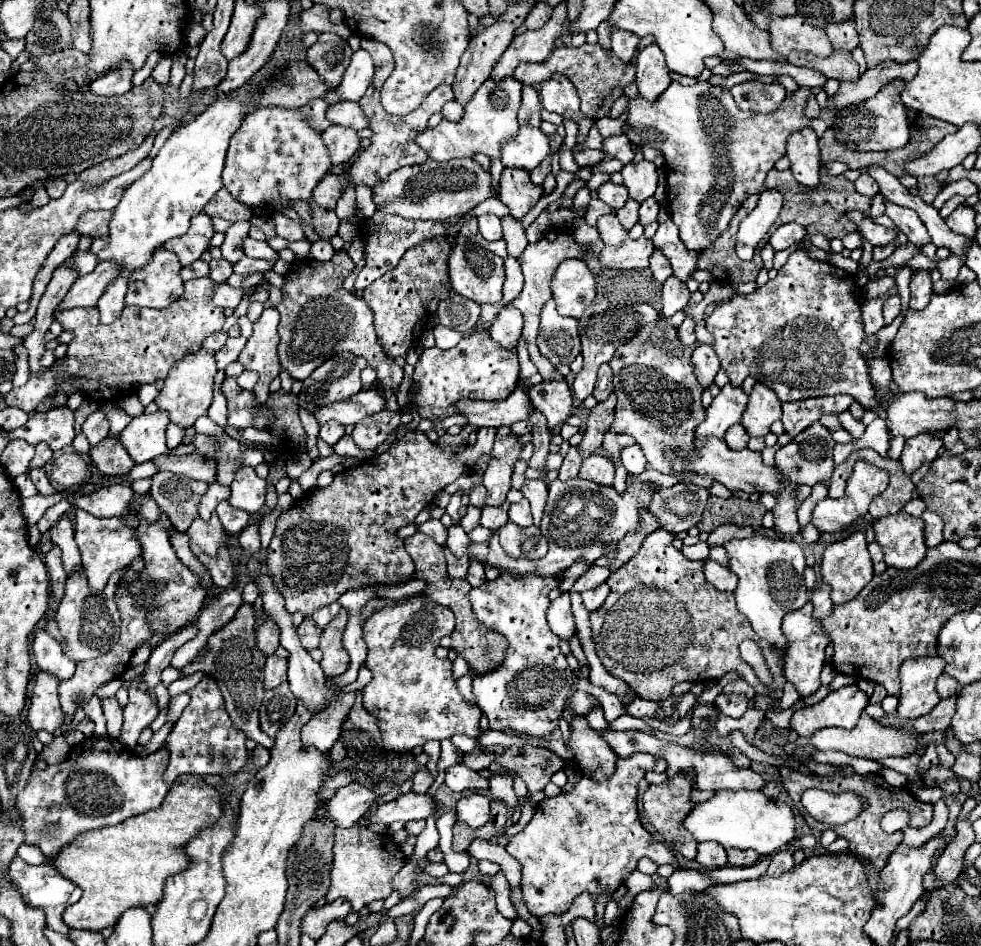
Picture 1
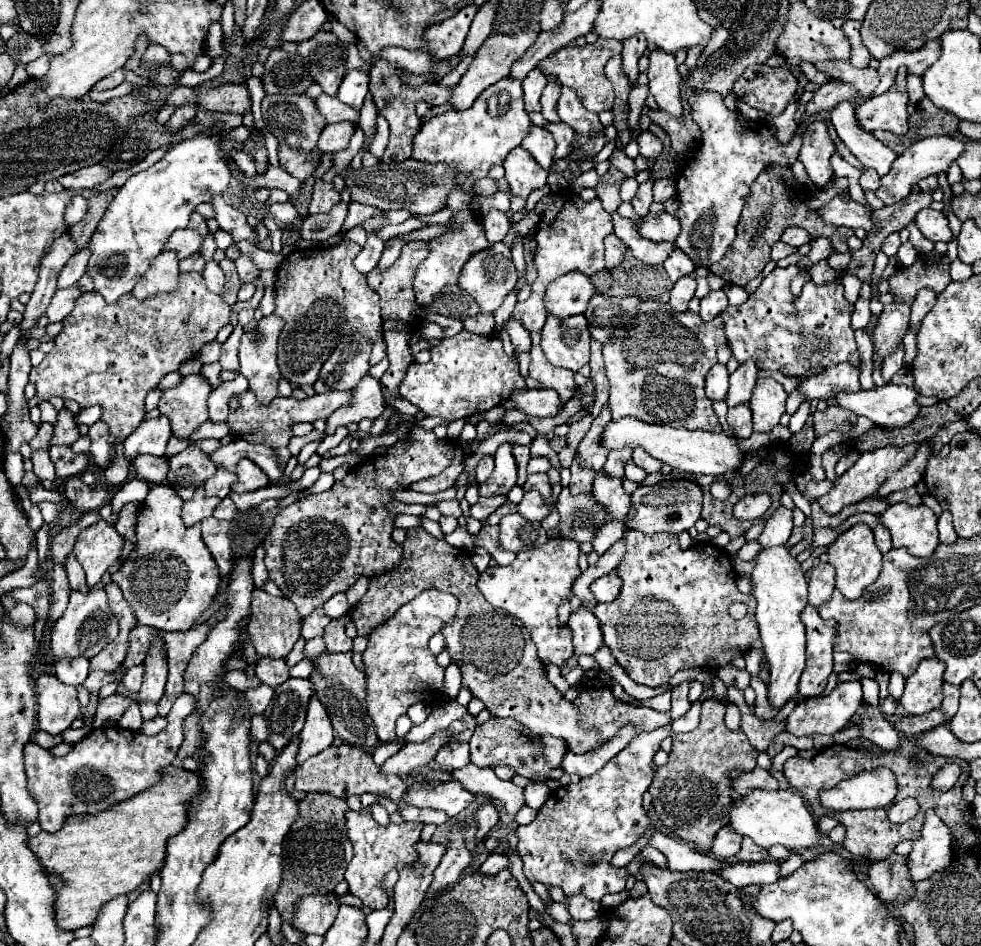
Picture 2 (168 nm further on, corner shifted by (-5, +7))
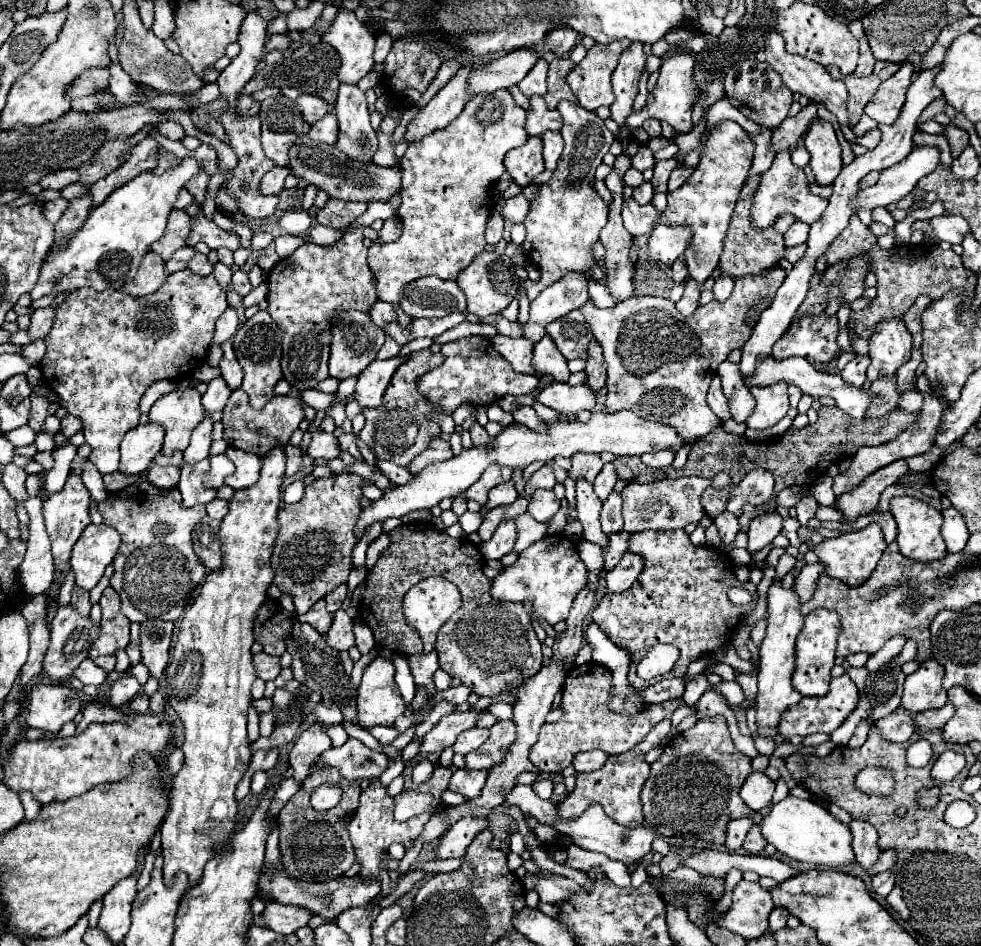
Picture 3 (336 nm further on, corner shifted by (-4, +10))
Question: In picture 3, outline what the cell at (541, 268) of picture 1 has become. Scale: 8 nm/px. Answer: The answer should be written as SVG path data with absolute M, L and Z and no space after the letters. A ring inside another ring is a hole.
M562 100L558 112L564 122L560 134L564 136L566 146L552 178L546 184L540 184L536 198L532 198L530 212L524 220L526 240L520 244L526 258L542 274L540 282L524 282L530 300L534 300L546 286L560 280L566 272L586 272L594 280L604 278L604 272L592 258L592 246L598 242L598 234L608 222L608 206L596 194L592 182L594 170L602 164L604 154L614 142L614 134L604 126L604 120L598 118L596 112L588 112L580 108L580 104Z

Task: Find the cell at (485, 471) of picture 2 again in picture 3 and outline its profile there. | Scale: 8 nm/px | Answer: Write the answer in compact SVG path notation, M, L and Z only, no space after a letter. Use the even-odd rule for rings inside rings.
M474 422L472 424L472 428L468 430L470 432L470 436L472 436L472 444L474 446L480 446L480 444L488 444L488 440L490 440L490 436L488 436L488 432L478 424L478 422Z

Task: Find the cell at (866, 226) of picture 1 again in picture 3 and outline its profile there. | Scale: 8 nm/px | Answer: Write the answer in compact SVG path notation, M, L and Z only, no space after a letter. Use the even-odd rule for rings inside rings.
M778 152L774 156L772 166L760 176L760 184L758 190L754 194L754 204L752 204L752 226L762 232L766 228L770 228L780 214L792 214L796 220L806 222L806 224L814 224L824 208L828 206L826 198L814 196L808 188L808 180L804 178L804 170L796 168L790 160L790 152Z

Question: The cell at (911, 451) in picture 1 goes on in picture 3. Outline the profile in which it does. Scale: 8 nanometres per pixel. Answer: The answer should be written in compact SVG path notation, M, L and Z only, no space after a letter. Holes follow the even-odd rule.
M898 460L898 462L892 462L892 464L876 470L872 476L868 476L868 480L864 480L864 484L860 484L860 488L840 494L836 500L836 506L844 516L842 522L850 524L850 522L858 520L860 516L870 514L876 508L884 488L890 484L896 484L898 478L904 476L906 472L908 472L906 460Z

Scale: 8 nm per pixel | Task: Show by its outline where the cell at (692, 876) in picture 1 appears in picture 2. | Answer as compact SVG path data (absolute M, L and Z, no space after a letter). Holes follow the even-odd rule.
M761 861L761 863L729 863L721 871L713 873L721 875L735 887L747 887L775 883L779 879L779 869L781 869L779 861Z

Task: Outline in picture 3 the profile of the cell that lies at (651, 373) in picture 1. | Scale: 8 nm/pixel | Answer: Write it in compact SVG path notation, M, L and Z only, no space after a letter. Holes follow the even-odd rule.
M776 266L770 268L764 276L740 276L736 280L734 292L728 300L718 302L712 300L706 306L700 306L694 316L686 318L676 312L676 306L666 298L652 298L652 296L632 296L626 302L616 304L614 308L596 308L592 300L588 300L584 306L580 306L582 316L590 324L594 338L602 344L606 364L608 364L608 394L606 394L606 408L608 412L620 412L630 410L636 412L636 416L652 422L660 422L666 426L672 426L680 438L694 442L698 438L704 438L708 432L712 432L720 420L718 416L708 408L706 394L710 388L712 378L716 376L716 368L720 362L728 358L728 354L736 348L742 348L758 320L758 316L768 308L776 296L776 290L786 278L786 270Z

